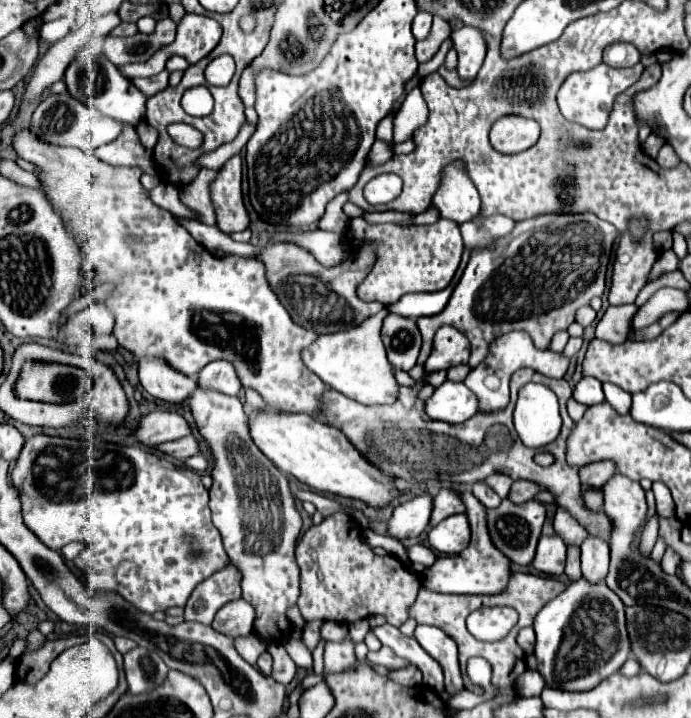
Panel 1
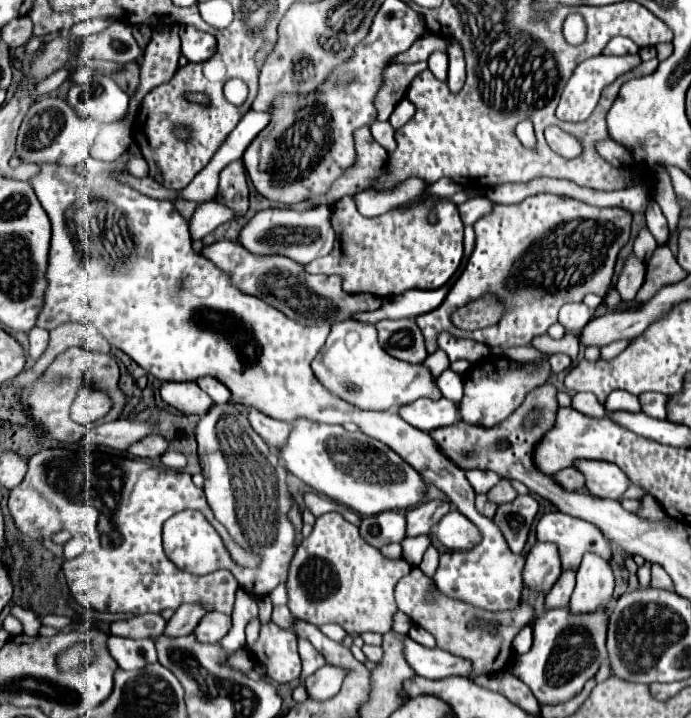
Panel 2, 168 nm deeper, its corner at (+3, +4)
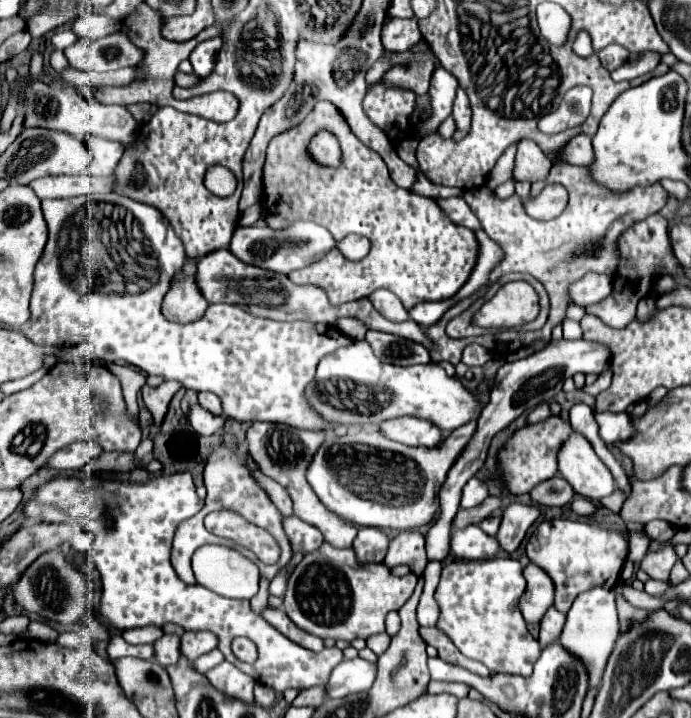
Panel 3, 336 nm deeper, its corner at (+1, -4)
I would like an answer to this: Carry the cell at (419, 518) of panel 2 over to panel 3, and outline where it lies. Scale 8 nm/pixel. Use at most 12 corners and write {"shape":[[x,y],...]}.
{"shape":[[400,531],[384,559],[386,567],[426,567],[424,535]]}

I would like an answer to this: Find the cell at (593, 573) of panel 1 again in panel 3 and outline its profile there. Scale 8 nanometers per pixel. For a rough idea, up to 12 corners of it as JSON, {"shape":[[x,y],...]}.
{"shape":[[580,593],[560,643],[590,665],[590,687],[620,633],[614,593]]}

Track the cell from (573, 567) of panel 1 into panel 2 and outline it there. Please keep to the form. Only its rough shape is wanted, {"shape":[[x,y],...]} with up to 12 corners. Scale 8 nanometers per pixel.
{"shape":[[574,571],[560,575],[546,595],[544,609],[568,605]]}

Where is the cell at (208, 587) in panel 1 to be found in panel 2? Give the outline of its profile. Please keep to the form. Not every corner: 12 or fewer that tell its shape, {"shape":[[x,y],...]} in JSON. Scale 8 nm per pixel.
{"shape":[[182,605],[166,623],[166,637],[190,635],[206,611]]}

